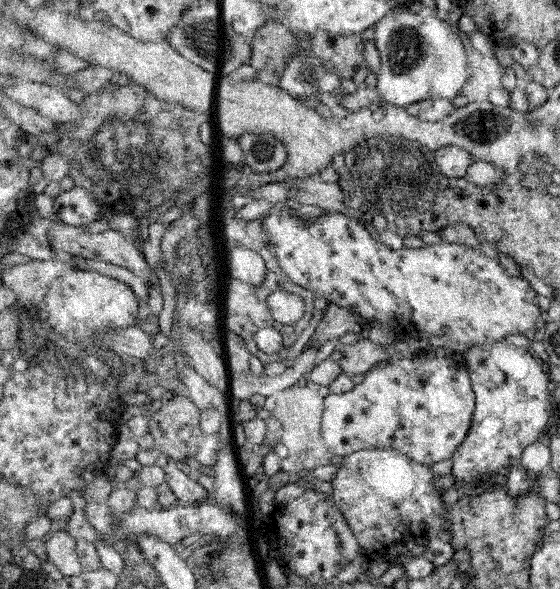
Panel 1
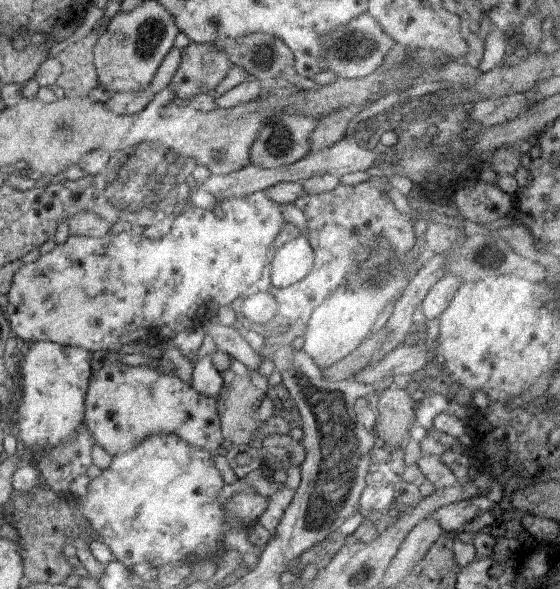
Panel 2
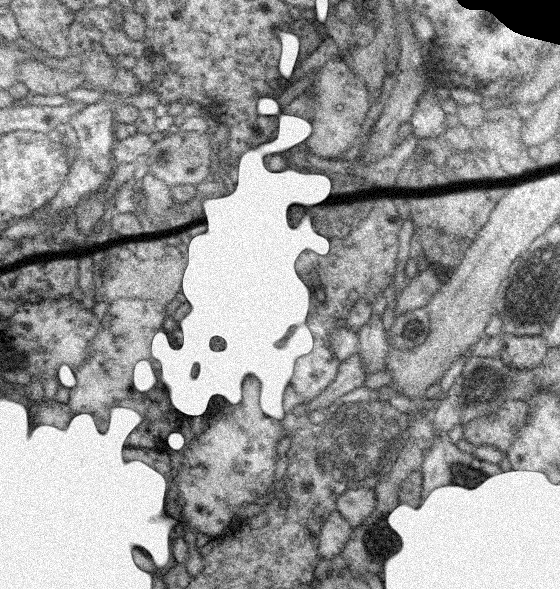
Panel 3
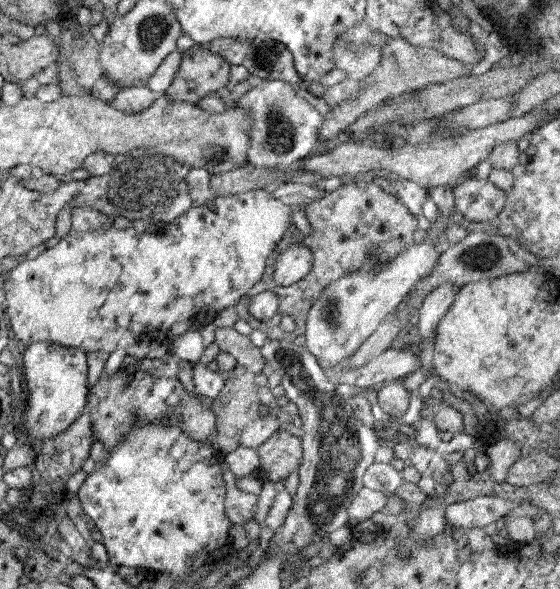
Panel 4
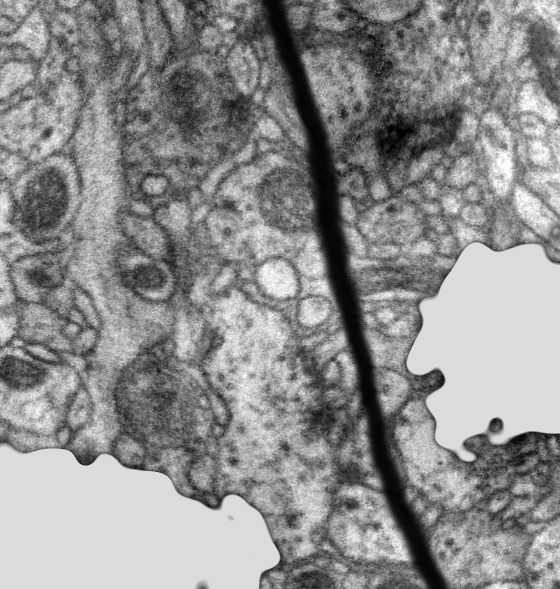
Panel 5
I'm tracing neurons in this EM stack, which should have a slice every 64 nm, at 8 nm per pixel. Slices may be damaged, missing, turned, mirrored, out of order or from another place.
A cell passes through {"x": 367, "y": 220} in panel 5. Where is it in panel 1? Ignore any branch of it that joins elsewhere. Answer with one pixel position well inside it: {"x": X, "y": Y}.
{"x": 176, "y": 429}

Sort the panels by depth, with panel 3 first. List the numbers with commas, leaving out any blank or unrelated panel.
3, 1, 5, 2, 4

